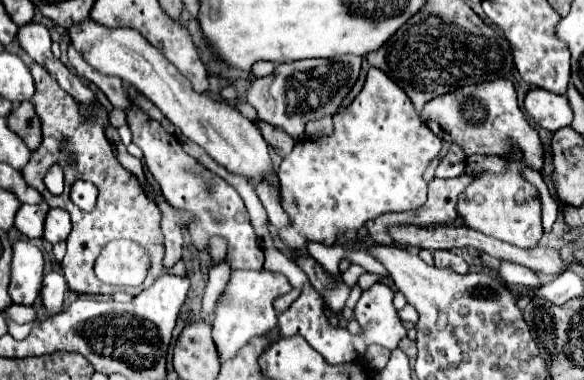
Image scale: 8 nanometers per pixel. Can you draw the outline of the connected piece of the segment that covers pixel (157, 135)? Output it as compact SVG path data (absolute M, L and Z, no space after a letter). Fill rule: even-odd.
M135 104L127 112L127 120L133 132L133 144L137 144L143 150L145 164L155 182L159 184L165 200L173 208L193 214L193 220L187 224L187 232L193 248L209 256L209 268L219 264L219 260L213 260L209 254L209 242L213 236L221 236L227 240L227 254L221 262L227 262L231 270L263 268L263 250L239 192L231 184L227 184L227 180L213 174L211 170L201 166L195 158L191 158L187 152L183 152L177 138L169 134L159 122L147 118Z

